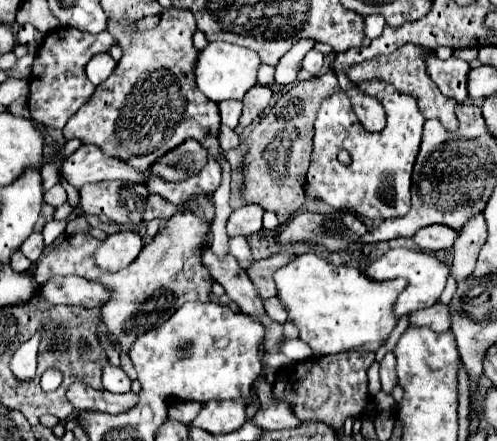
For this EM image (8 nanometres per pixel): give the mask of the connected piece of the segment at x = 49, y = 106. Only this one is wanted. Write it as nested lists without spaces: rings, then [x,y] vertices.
[[[61,27],[45,35],[41,47],[35,53],[33,71],[29,77],[31,93],[29,93],[29,111],[31,119],[53,129],[63,129],[67,119],[77,111],[95,91],[95,85],[87,81],[85,65],[95,53],[109,51],[113,45],[113,37],[109,33],[87,33],[71,27]]]

